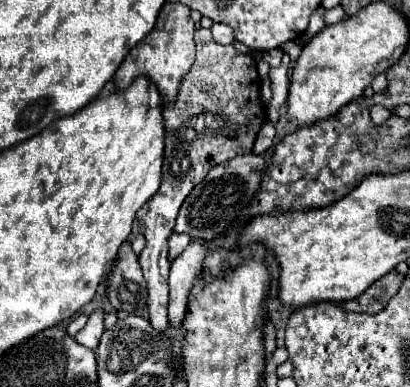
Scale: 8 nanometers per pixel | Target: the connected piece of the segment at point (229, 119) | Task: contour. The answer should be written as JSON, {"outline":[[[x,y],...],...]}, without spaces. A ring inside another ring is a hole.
{"outline":[[[206,28],[196,30],[196,60],[186,78],[182,78],[172,104],[164,106],[166,150],[162,166],[162,184],[158,192],[138,210],[136,218],[146,238],[144,250],[138,254],[148,284],[148,322],[154,330],[168,330],[168,238],[184,198],[206,178],[212,166],[232,160],[236,154],[250,154],[260,126],[266,122],[266,108],[260,96],[260,74],[250,54],[238,52],[234,46],[218,44]]]}

